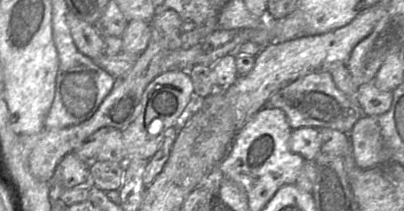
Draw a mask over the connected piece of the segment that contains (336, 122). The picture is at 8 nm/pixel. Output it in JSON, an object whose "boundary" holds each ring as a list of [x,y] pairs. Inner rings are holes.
{"boundary":[[[317,71],[298,78],[272,94],[263,107],[281,109],[292,130],[303,127],[331,128],[348,134],[364,115],[357,99],[352,102],[342,93],[329,71]]]}

